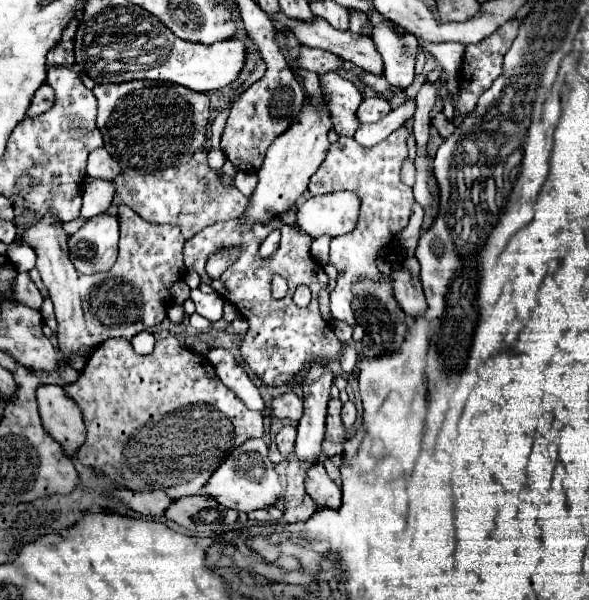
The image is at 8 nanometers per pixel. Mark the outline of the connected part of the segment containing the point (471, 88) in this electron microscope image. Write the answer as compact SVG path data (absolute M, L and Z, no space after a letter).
M509 21L505 25L501 25L493 35L489 35L487 39L475 43L475 45L467 45L465 49L465 59L461 65L461 83L459 83L459 101L457 101L457 111L459 113L471 113L477 105L477 99L481 97L483 91L487 91L491 87L491 83L497 79L497 75L501 75L501 63L503 63L503 55L507 53L507 49L511 47L515 35L519 29L519 21Z

